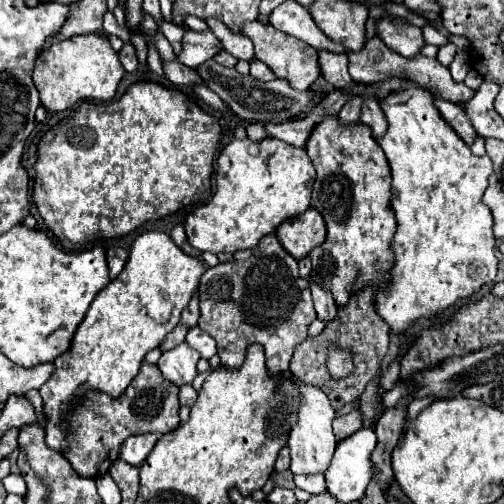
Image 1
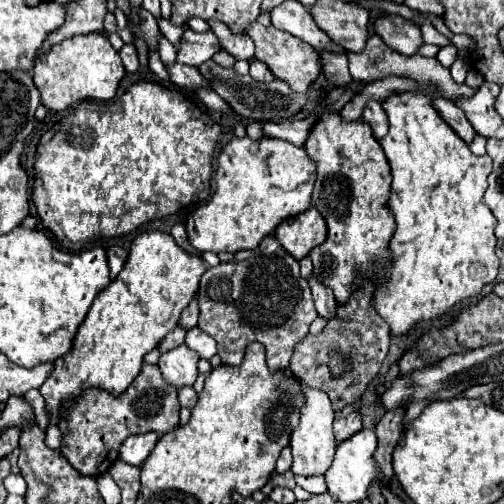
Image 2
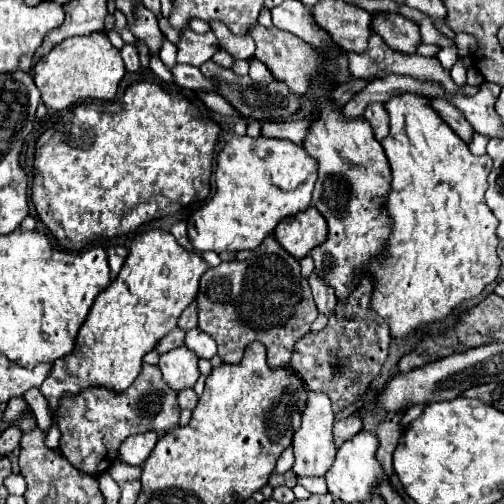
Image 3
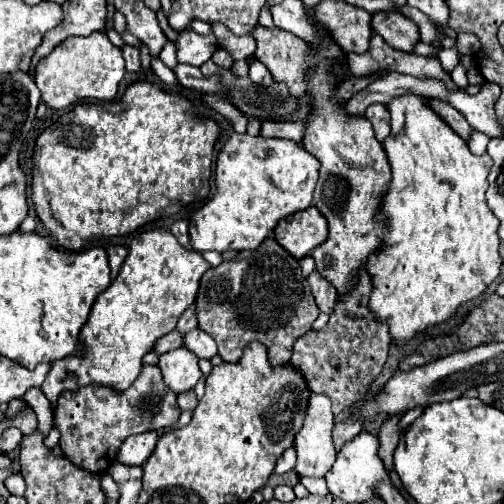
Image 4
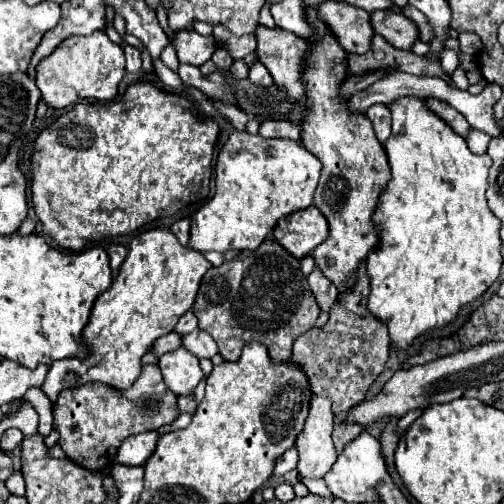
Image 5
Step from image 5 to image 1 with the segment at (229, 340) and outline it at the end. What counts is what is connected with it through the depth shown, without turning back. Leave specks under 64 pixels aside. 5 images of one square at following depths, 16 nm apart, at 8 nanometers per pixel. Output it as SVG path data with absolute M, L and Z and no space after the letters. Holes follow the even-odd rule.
M274 234L262 238L260 244L252 250L236 252L232 262L224 262L214 268L208 268L200 278L198 296L200 296L198 326L218 342L218 356L222 360L222 366L230 366L230 368L240 366L246 356L248 344L258 342L266 350L268 370L272 374L286 372L296 344L300 344L306 338L308 326L316 320L316 310L314 310L312 296L310 296L309 281L300 278L298 262L278 244L278 238Z

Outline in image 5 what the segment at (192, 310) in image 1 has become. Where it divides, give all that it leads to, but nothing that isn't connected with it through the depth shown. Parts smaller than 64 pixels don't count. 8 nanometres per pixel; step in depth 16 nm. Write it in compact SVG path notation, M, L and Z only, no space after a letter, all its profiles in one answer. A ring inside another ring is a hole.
M188 310L188 312L178 320L178 324L176 324L174 332L178 332L180 336L184 336L184 334L188 334L188 332L196 330L196 328L198 328L198 320L196 320L194 312L192 312L192 310Z

